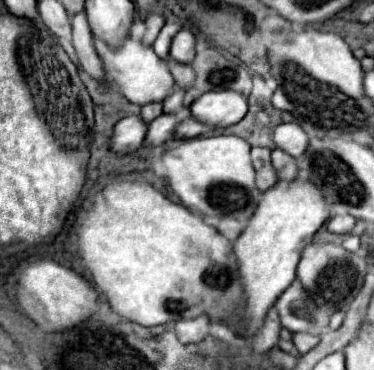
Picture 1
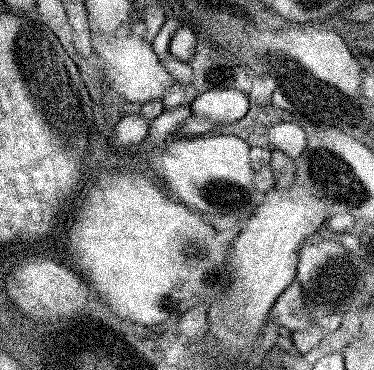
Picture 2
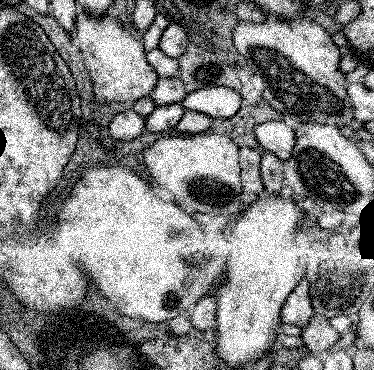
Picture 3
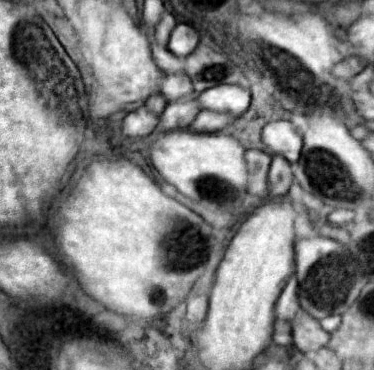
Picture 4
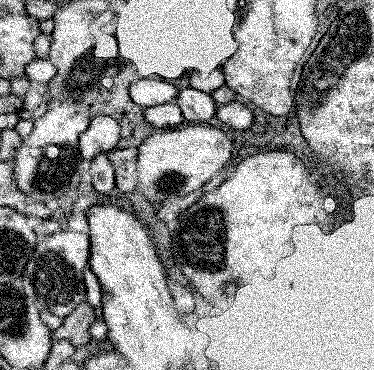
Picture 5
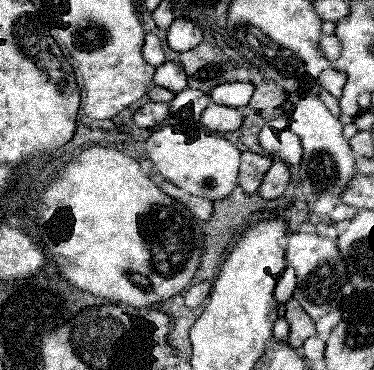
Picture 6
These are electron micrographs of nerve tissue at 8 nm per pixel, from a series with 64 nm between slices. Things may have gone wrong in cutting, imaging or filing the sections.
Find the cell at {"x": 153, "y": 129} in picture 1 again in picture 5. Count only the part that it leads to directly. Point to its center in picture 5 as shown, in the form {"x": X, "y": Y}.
{"x": 197, "y": 108}

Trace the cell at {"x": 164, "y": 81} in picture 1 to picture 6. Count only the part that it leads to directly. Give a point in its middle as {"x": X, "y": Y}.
{"x": 117, "y": 76}

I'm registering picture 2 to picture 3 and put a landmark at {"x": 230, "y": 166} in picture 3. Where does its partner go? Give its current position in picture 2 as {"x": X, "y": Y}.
{"x": 239, "y": 166}

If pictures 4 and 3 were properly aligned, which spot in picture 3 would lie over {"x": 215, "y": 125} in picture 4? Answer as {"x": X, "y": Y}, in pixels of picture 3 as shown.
{"x": 206, "y": 125}

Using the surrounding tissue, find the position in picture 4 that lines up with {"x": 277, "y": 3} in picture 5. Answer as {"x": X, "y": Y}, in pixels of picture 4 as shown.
{"x": 103, "y": 6}

